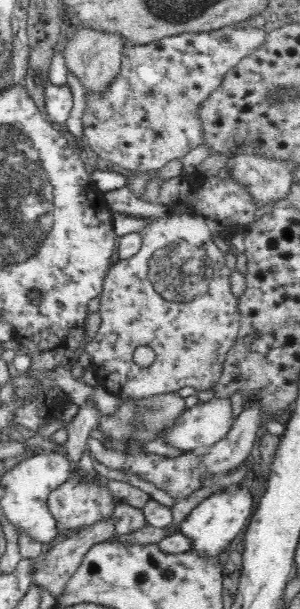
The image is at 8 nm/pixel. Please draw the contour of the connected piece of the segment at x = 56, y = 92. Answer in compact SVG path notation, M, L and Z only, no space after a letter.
M46 85L46 107L44 107L44 115L46 121L50 121L54 127L62 125L66 127L66 121L70 119L70 113L74 109L74 99L70 93L68 85Z

